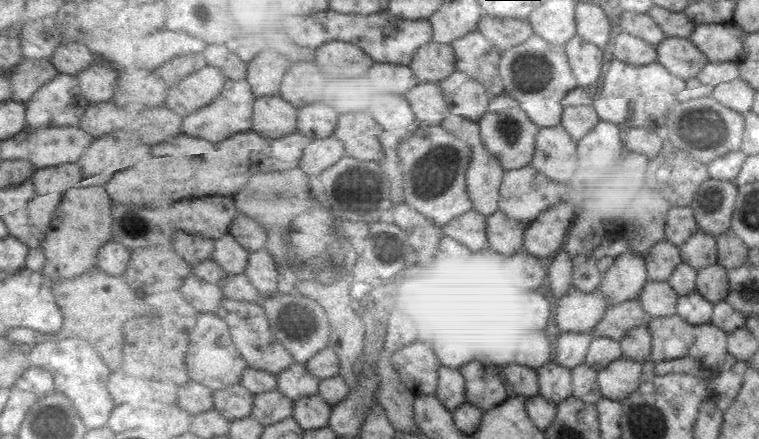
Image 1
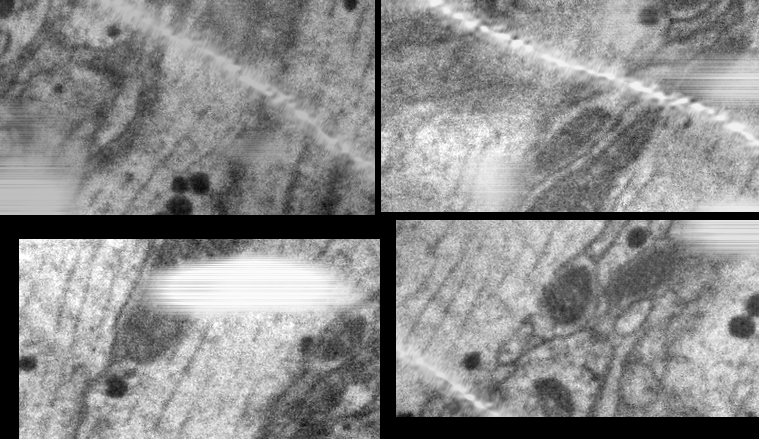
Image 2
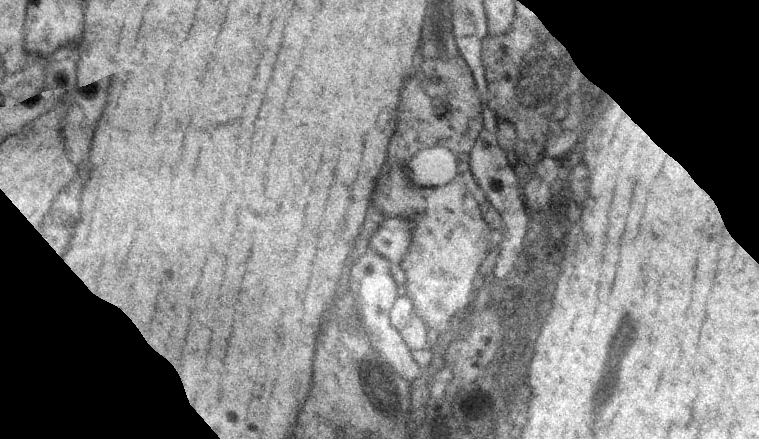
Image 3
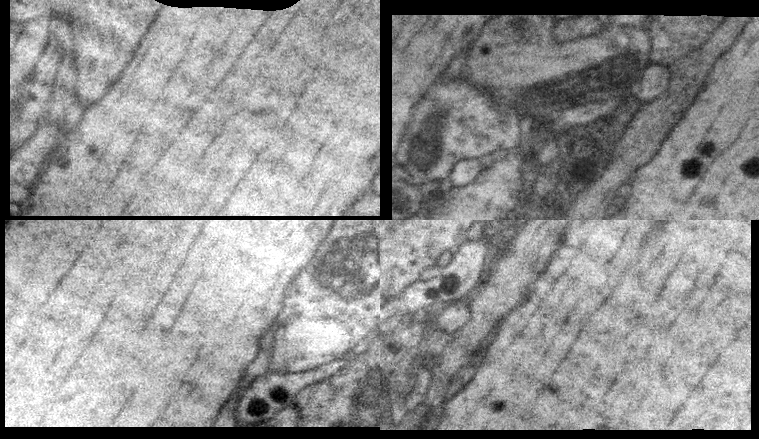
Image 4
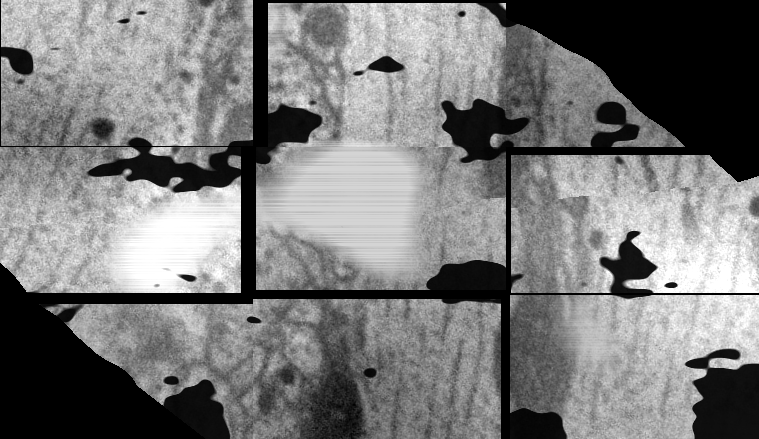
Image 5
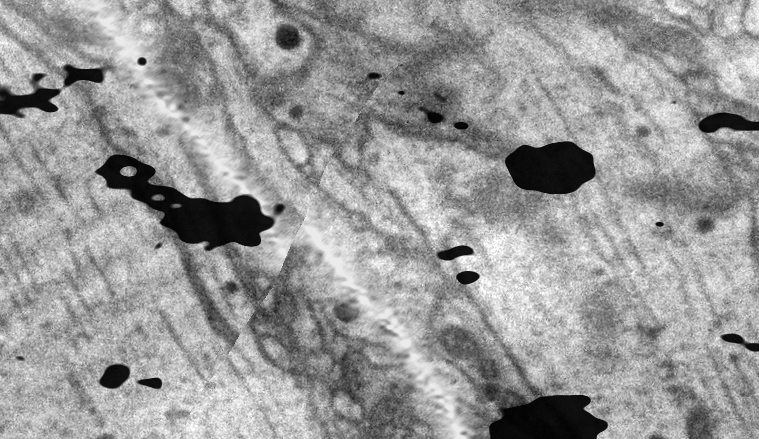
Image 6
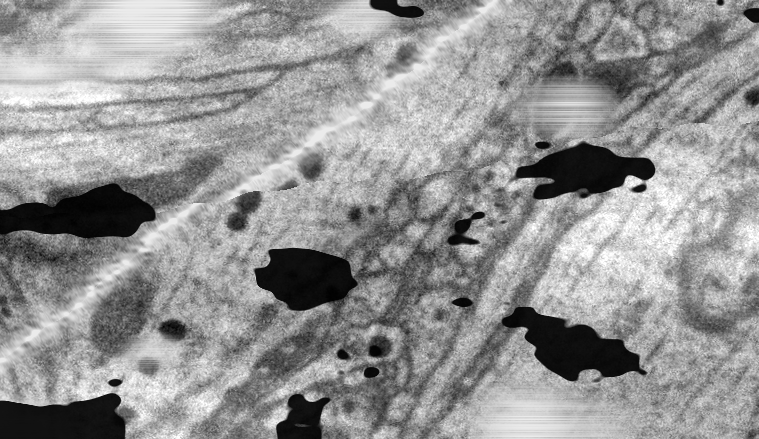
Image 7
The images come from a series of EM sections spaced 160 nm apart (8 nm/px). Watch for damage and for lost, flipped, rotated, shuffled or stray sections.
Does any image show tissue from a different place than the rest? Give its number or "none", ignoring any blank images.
1

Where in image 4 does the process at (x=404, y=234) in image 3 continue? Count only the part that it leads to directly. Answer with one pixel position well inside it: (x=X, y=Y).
(x=396, y=201)

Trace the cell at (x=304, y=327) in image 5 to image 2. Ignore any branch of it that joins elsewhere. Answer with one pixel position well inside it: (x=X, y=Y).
(x=356, y=395)

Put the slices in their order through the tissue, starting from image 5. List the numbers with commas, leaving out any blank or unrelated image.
5, 2, 7, 6, 3, 4

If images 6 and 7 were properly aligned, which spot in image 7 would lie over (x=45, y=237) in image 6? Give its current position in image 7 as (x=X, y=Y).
(x=685, y=248)

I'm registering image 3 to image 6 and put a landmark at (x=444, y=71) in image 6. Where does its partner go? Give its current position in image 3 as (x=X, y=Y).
(x=266, y=260)

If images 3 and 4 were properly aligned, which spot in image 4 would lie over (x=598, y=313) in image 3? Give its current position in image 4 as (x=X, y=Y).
(x=577, y=295)

